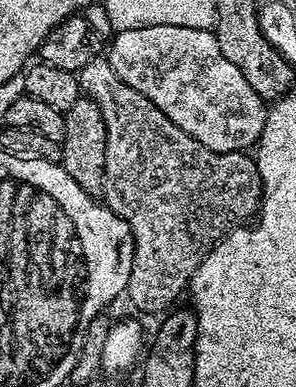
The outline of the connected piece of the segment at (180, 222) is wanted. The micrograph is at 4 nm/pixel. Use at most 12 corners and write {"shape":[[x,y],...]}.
{"shape":[[96,54],[102,203],[135,243],[126,299],[164,311],[258,213],[246,151],[173,126]]}

